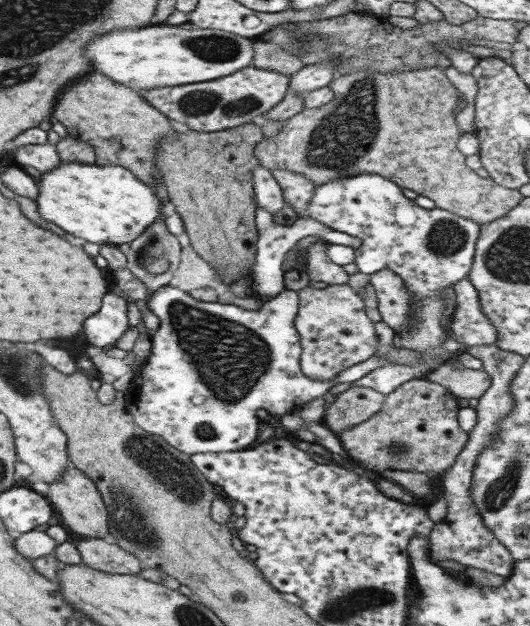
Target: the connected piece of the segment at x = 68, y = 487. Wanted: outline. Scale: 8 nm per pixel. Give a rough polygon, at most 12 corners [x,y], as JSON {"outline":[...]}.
{"outline":[[74,466],[44,495],[78,536],[115,544],[93,481]]}

